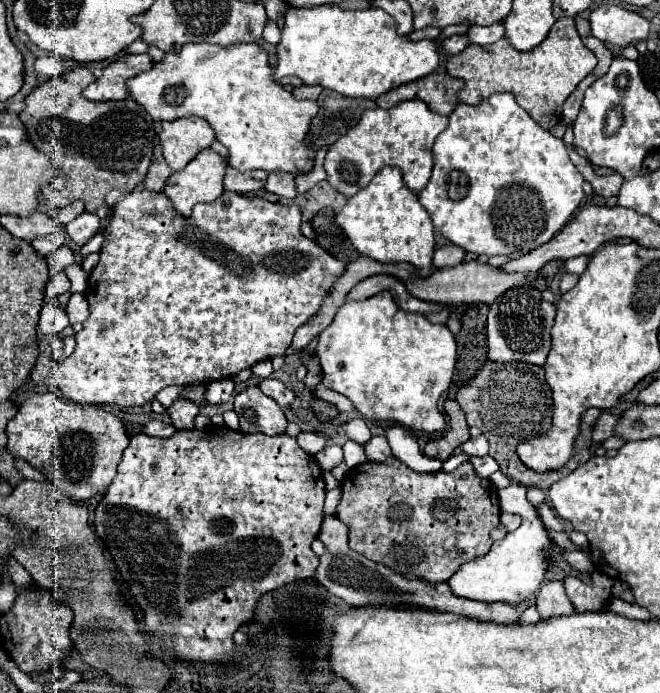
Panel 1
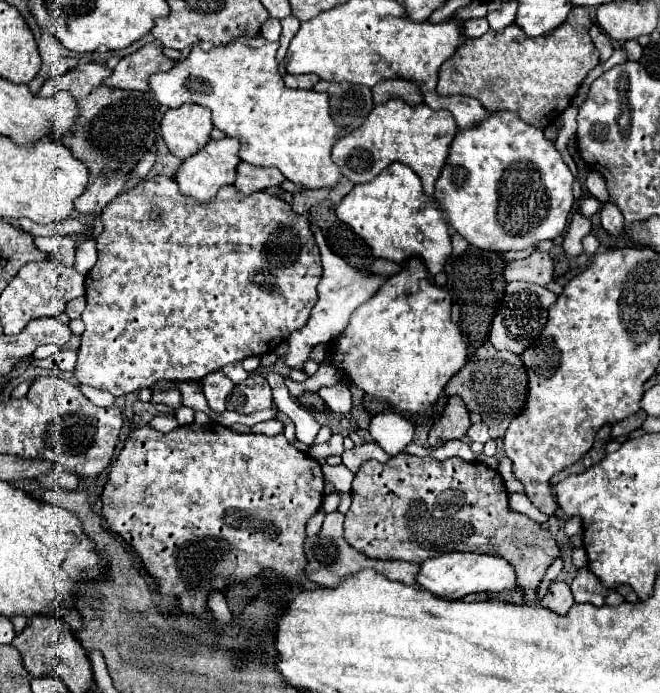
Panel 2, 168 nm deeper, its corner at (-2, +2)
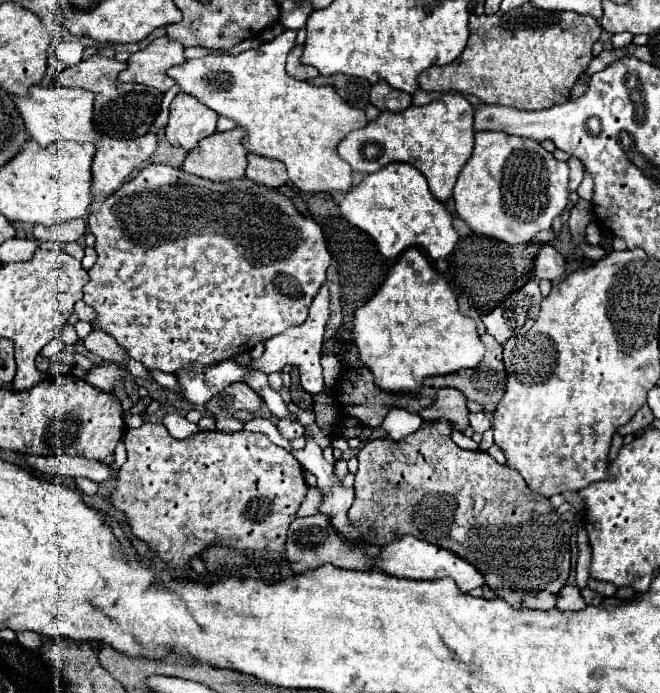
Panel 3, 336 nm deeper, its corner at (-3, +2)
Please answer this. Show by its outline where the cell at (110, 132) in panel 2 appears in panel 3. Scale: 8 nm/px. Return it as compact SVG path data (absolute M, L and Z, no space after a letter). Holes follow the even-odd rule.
M92 55L90 59L80 61L78 65L66 67L58 77L56 83L62 87L80 87L86 91L92 91L96 95L94 99L94 123L100 133L130 139L144 135L154 119L160 113L162 93L154 87L146 87L140 83L122 83L118 81L118 73L126 67L126 63L118 61L116 57L104 57L104 55Z

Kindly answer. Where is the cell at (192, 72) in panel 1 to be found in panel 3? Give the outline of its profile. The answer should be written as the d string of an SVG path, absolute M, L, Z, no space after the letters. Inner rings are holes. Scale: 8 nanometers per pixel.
M284 31L272 41L260 45L258 49L244 51L240 55L206 55L202 59L190 59L178 67L172 67L168 75L176 81L176 85L194 95L200 103L216 111L218 115L234 119L240 127L246 129L246 137L242 145L256 155L264 155L270 159L278 159L286 165L290 181L300 191L310 193L330 193L330 191L350 191L352 189L352 167L336 155L336 147L340 139L344 139L350 131L362 129L368 125L364 109L350 107L332 87L316 87L306 81L298 81L290 77L284 69L286 57L296 43L296 31Z

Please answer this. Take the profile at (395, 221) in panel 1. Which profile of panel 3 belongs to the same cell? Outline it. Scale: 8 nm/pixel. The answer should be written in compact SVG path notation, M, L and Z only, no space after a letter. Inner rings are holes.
M390 163L376 173L366 175L358 187L344 195L340 211L354 227L366 231L376 241L378 251L388 259L396 259L402 251L416 245L436 261L446 257L458 241L458 233L452 227L452 215L430 193L426 177L408 163Z

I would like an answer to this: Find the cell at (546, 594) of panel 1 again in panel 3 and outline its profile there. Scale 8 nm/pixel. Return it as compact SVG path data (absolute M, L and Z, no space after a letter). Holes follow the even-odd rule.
M564 585L558 595L556 607L562 611L578 611L578 609L586 607L586 601L582 599L580 589L576 585Z

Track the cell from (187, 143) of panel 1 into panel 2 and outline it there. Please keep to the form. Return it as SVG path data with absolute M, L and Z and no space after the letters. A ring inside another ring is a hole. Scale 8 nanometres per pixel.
M201 105L169 109L161 119L161 135L169 151L181 161L195 155L209 141L213 123L211 113Z

